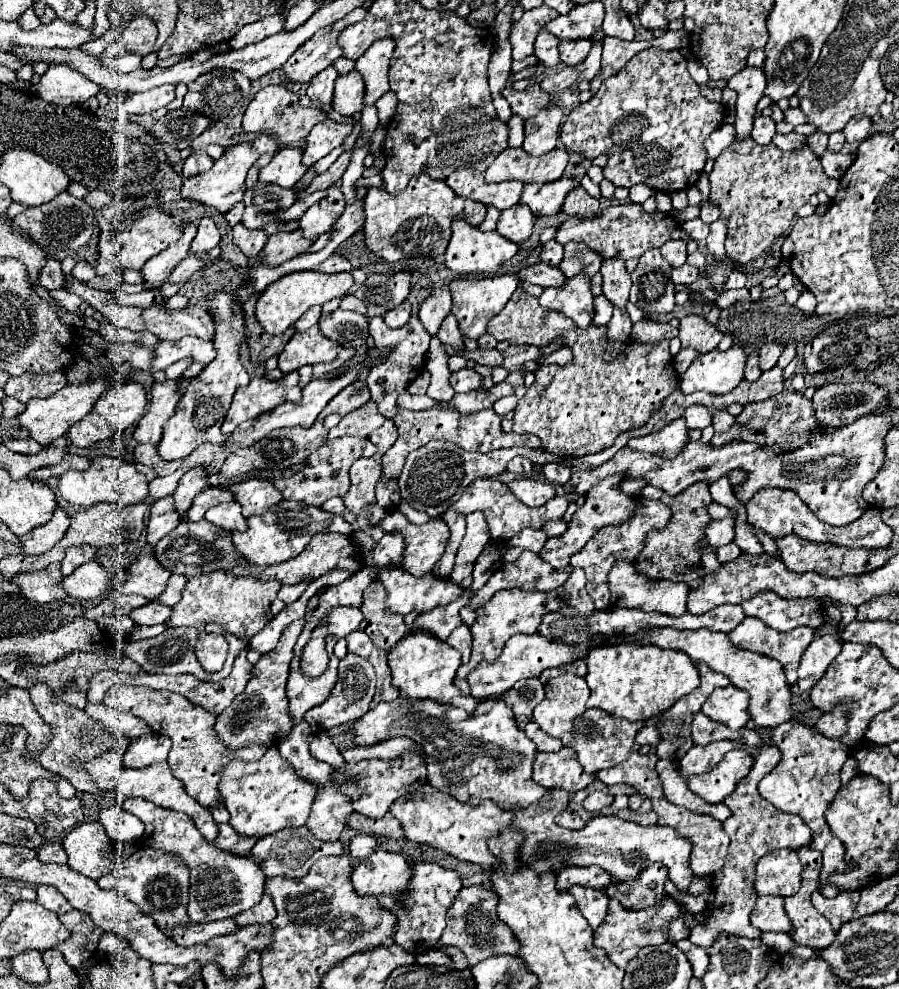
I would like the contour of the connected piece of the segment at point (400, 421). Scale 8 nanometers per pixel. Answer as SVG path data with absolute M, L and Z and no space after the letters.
M452 406L448 408L432 408L432 410L422 410L422 412L414 412L414 410L400 410L394 418L396 426L398 426L398 440L392 446L392 450L388 454L384 454L384 464L382 464L382 476L384 478L398 478L404 466L406 456L428 444L430 440L448 440L458 444L464 450L470 452L492 452L496 448L512 448L512 446L526 446L526 448L542 448L542 442L538 440L538 436L532 434L516 434L516 432L504 432L500 428L500 416L494 410L480 410L480 412L472 412L472 414L462 414L458 410L454 410Z

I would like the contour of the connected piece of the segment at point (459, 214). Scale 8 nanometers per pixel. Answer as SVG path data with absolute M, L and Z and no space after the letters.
M418 174L410 180L404 192L392 196L384 188L370 188L364 198L366 246L384 258L396 262L402 258L436 258L442 256L450 240L450 224L456 218L466 220L470 226L480 226L486 216L486 206L468 198L460 198L440 180L432 180L428 174Z

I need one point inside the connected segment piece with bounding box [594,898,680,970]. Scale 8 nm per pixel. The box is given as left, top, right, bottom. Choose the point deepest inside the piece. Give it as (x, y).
(623, 933)

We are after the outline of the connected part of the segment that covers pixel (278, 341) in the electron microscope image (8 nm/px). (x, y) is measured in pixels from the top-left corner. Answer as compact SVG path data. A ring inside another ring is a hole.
M258 294L250 296L250 300L244 304L244 320L246 320L246 340L250 344L250 358L254 364L266 362L270 356L280 354L284 344L294 336L294 330L288 330L280 336L268 336L264 328L260 328L258 320L254 318L254 304Z

